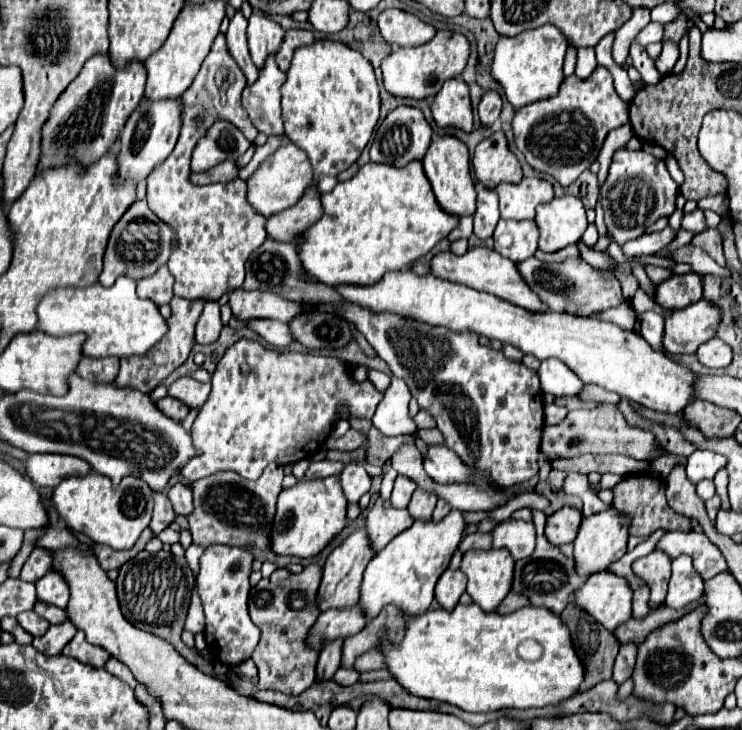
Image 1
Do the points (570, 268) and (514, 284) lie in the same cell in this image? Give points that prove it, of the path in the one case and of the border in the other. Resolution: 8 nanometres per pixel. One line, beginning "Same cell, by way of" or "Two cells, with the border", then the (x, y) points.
Two cells, with the border (517, 264), (521, 277), (526, 279), (529, 287), (541, 298), (541, 301), (549, 306), (550, 312)

